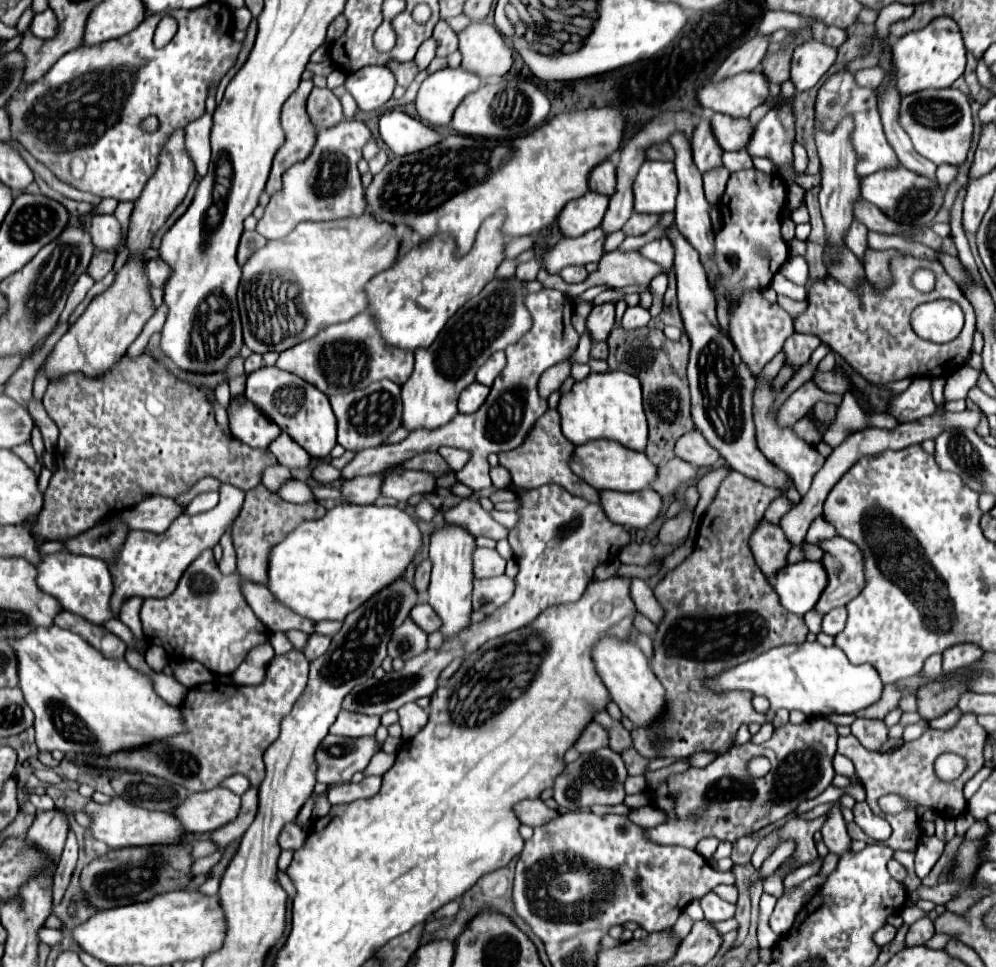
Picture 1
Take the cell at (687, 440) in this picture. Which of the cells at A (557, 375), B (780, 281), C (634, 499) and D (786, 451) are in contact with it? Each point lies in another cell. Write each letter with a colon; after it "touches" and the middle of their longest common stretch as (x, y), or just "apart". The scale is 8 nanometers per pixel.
A: apart
B: apart
C: apart
D: apart

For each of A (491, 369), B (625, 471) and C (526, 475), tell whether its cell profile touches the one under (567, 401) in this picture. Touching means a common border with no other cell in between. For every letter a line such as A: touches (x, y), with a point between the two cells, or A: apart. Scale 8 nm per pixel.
A: apart
B: touches (611, 440)
C: touches (561, 429)

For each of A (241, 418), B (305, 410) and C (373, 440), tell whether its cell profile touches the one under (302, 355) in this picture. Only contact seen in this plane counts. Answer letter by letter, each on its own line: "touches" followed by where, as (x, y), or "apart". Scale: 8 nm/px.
A: apart
B: touches (303, 379)
C: touches (367, 386)

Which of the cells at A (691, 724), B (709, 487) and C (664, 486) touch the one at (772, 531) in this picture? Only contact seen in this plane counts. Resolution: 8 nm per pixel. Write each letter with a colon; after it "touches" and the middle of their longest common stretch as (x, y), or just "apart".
A: touches (753, 555)
B: apart
C: apart

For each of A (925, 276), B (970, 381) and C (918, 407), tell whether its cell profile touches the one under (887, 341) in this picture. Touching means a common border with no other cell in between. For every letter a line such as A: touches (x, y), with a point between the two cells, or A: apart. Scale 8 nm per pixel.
A: touches (914, 283)
B: touches (954, 372)
C: touches (922, 376)

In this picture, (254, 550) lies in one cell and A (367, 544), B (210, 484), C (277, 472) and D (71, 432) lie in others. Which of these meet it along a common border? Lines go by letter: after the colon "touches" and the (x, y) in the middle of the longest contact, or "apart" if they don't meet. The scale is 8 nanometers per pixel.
A: touches (285, 537)
B: apart
C: touches (268, 488)
D: touches (253, 487)

